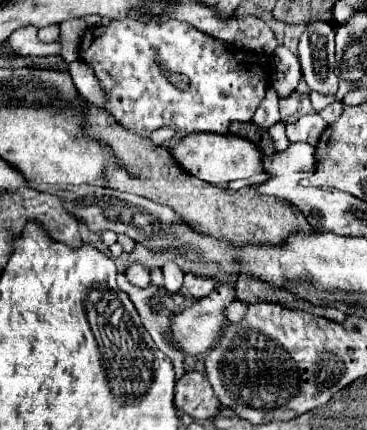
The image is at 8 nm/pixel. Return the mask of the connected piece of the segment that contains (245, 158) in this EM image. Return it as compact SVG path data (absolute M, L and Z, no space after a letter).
M211 132L189 134L171 150L171 154L189 174L209 184L229 184L231 180L245 180L263 172L261 148L255 142L235 134L227 134L227 136L219 136Z

